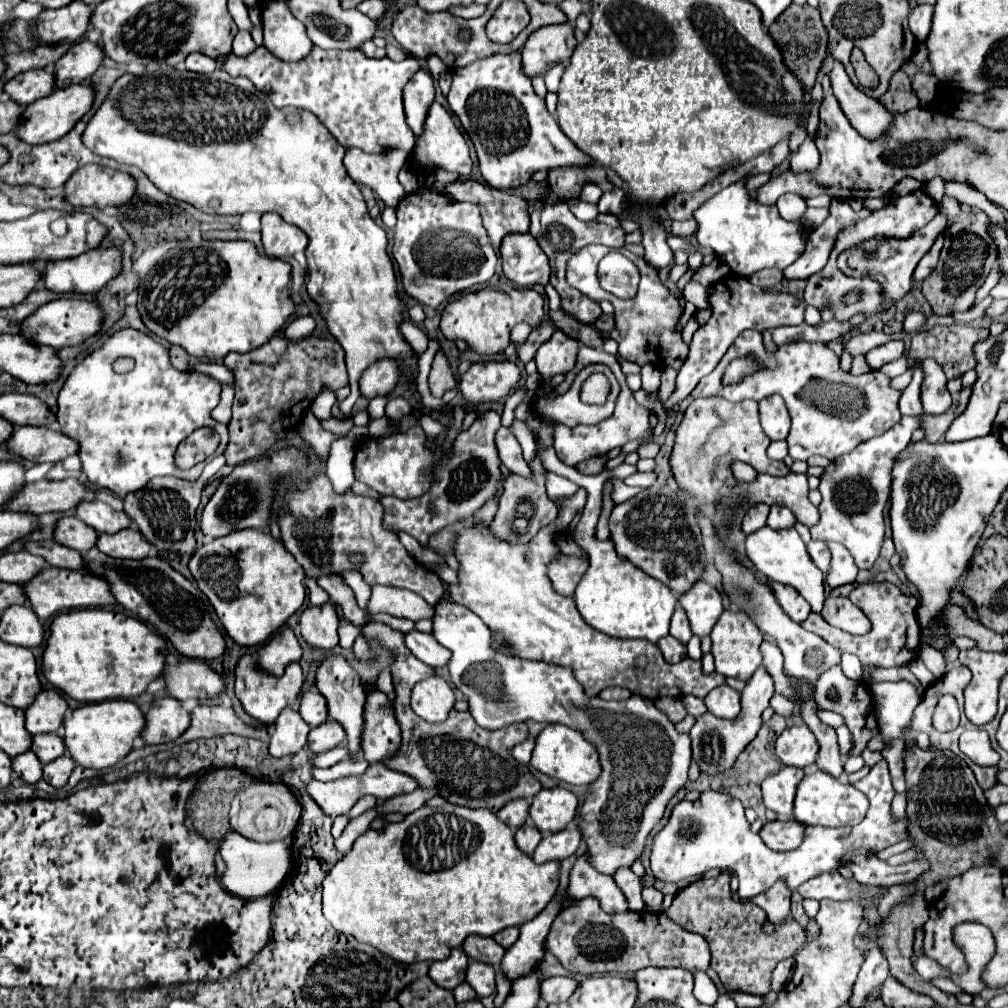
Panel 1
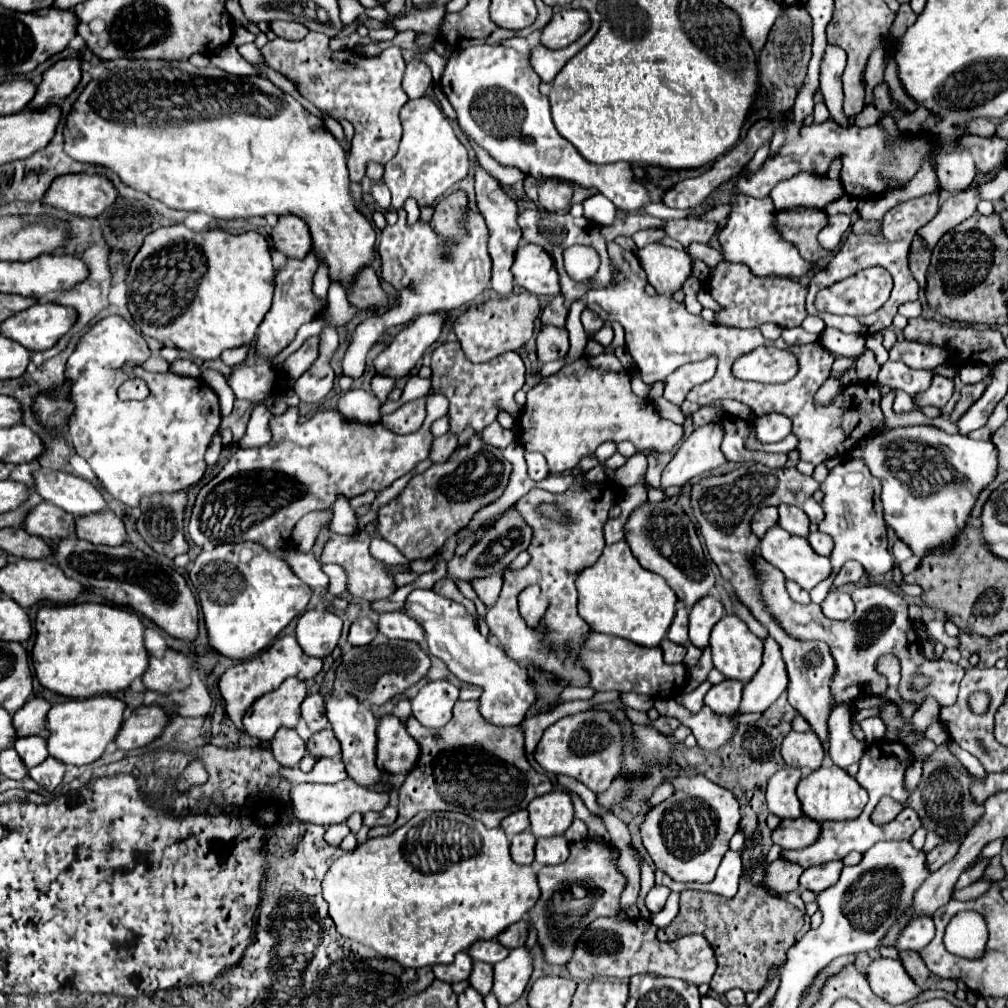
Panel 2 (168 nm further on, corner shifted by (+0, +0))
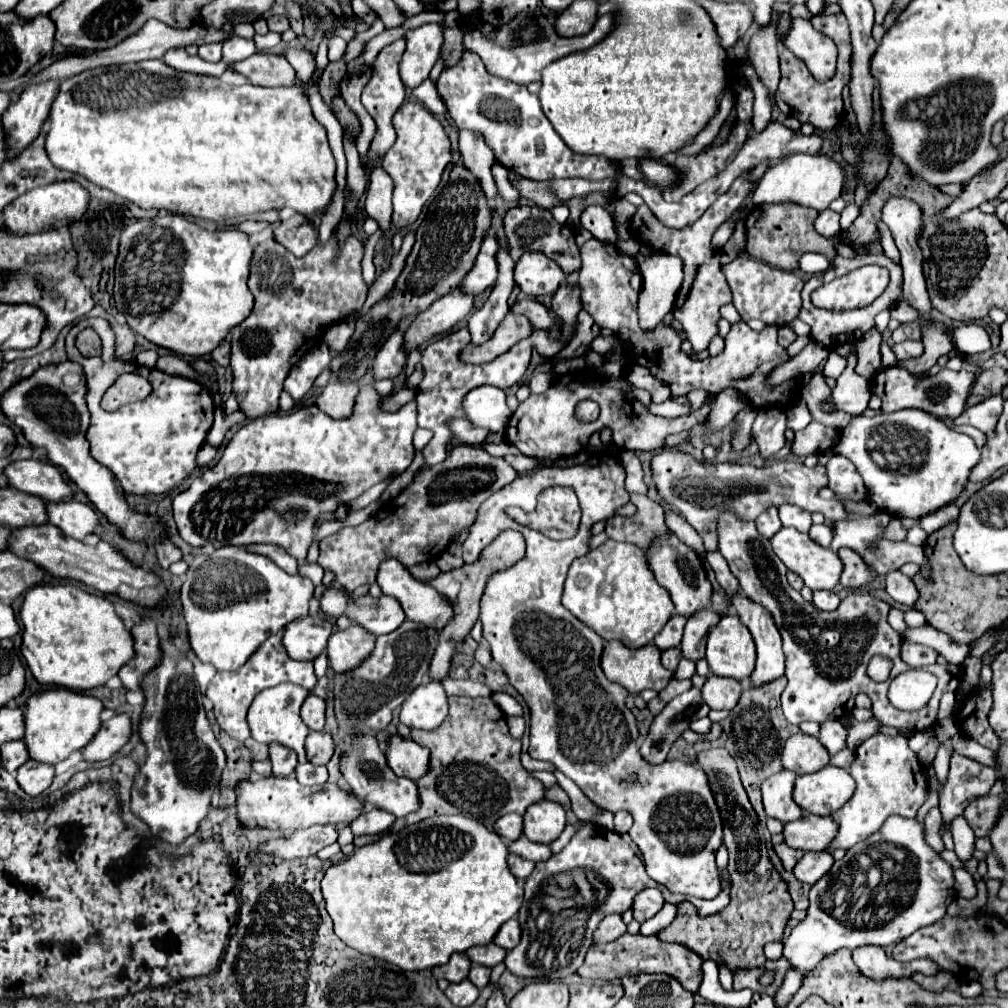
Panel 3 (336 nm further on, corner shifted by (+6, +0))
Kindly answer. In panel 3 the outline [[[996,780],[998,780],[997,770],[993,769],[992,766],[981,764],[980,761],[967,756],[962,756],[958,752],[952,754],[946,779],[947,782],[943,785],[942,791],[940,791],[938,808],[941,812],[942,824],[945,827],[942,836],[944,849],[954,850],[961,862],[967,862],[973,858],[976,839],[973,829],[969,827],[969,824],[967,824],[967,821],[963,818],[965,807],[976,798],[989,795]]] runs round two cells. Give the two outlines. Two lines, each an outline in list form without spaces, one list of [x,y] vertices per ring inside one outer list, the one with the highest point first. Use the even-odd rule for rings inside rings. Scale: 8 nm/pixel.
[[[958,752],[952,754],[950,758],[950,768],[947,775],[945,785],[940,791],[939,811],[942,816],[942,824],[945,827],[943,830],[942,842],[945,850],[954,850],[954,840],[952,835],[952,822],[958,816],[963,816],[965,807],[976,798],[981,798],[989,795],[995,781],[998,780],[997,770],[992,766],[981,764],[976,759],[962,756]]]
[[[958,816],[952,822],[952,835],[954,840],[954,852],[961,862],[970,861],[975,850],[975,833],[969,827],[963,816]]]

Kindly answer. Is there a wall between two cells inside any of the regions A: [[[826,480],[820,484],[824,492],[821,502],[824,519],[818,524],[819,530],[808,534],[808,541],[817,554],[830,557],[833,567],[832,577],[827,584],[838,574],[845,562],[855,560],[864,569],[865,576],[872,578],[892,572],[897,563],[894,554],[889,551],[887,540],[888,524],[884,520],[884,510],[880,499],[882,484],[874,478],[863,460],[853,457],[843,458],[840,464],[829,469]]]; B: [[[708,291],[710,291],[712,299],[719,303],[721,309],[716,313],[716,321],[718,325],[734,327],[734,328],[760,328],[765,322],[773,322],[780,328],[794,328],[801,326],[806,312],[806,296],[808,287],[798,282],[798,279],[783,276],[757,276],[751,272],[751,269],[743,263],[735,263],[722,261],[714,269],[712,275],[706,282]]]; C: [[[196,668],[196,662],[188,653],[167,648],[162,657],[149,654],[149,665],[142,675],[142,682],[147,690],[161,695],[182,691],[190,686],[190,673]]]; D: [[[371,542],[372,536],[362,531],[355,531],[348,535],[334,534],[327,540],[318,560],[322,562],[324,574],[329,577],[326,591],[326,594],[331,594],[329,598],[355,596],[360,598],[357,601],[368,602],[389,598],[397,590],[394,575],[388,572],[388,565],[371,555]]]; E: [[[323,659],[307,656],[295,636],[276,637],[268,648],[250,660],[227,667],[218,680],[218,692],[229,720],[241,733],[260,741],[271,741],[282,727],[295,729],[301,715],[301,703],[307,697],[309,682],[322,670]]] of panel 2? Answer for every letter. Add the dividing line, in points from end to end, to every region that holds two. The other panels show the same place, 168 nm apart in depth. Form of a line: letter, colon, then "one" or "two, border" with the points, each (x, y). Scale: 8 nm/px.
A: two, border (819, 531), (826, 533), (832, 540), (833, 546), (830, 556)
B: one
C: one
D: two, border (322, 563), (335, 563), (342, 569), (346, 576), (345, 582), (348, 595)
E: two, border (308, 682), (288, 677), (277, 688), (263, 693), (242, 717), (244, 732)

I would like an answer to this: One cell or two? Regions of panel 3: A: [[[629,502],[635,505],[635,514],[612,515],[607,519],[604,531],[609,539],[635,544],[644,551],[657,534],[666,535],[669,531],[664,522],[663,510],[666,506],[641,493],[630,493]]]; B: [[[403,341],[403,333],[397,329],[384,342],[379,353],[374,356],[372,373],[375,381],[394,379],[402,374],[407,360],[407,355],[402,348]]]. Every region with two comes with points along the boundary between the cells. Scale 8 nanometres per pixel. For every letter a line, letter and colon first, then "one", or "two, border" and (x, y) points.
A: one
B: one

